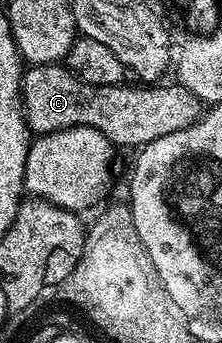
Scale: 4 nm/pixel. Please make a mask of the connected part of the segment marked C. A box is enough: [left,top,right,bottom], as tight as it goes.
[22,63,204,150]

